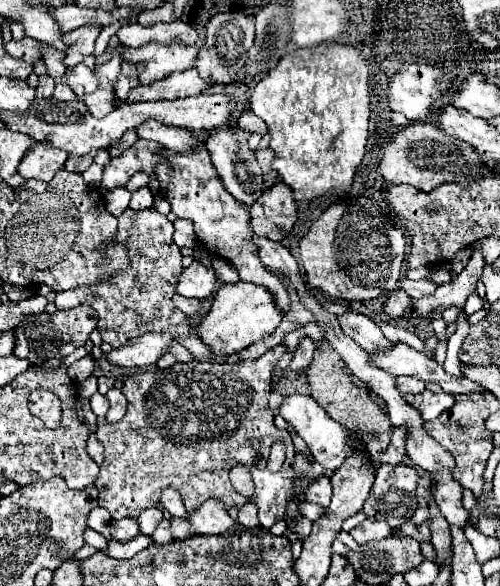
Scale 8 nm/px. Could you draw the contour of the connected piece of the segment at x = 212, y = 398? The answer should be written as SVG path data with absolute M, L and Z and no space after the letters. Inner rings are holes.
M284 344L270 348L258 360L242 360L238 364L208 364L208 362L178 362L168 370L154 370L130 376L122 394L128 400L128 408L122 420L114 424L104 424L96 428L96 438L104 446L104 462L100 466L100 474L94 486L100 492L100 506L106 508L112 520L122 518L138 518L142 508L154 508L160 502L160 494L164 488L174 488L180 492L186 512L192 512L198 504L208 498L218 498L226 506L236 504L238 508L246 504L246 496L242 496L228 478L228 472L234 464L252 464L258 462L258 470L254 472L254 496L248 498L258 506L258 520L262 526L272 526L278 518L284 518L288 500L298 494L294 486L294 472L290 462L294 460L294 446L288 430L280 430L274 426L272 410L268 408L270 396L270 374L276 362L288 352ZM272 442L282 442L286 446L286 466L278 472L264 470L266 456L270 452Z

